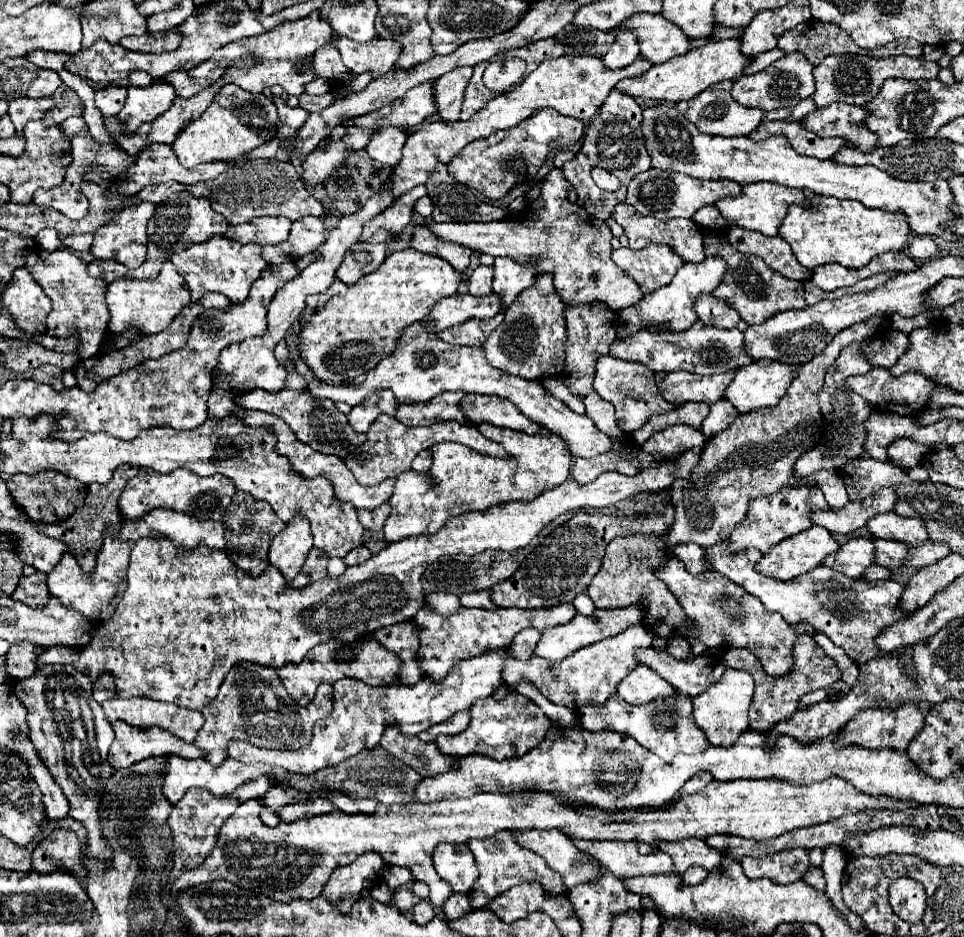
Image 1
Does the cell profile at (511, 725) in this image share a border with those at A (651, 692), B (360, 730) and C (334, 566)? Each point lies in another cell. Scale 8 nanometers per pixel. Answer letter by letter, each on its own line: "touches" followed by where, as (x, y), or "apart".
A: apart
B: touches (477, 700)
C: apart

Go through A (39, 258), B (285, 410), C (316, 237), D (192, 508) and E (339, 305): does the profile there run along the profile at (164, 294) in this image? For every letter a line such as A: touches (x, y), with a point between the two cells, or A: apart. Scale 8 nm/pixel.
A: touches (106, 308)
B: apart
C: apart
D: apart
E: apart

